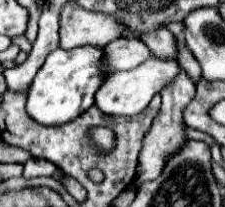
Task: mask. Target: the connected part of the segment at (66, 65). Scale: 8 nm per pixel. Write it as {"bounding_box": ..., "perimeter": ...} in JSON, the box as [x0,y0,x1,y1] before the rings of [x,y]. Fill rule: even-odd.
{"bounding_box":[27,45,107,125],"perimeter":[[[83,45],[75,49],[55,49],[47,55],[43,67],[37,71],[29,97],[27,113],[41,125],[63,125],[85,113],[95,103],[95,91],[101,87],[101,81],[107,79],[105,69],[105,49],[95,45]]]}

